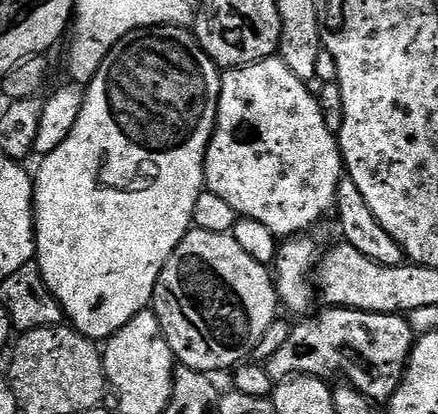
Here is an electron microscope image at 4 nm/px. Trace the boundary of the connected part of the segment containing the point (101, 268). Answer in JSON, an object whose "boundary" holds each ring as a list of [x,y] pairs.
{"boundary":[[[162,24],[156,28],[138,28],[117,46],[101,62],[97,74],[85,85],[81,114],[77,114],[77,122],[73,130],[69,130],[69,138],[57,146],[49,155],[38,161],[39,169],[34,169],[35,185],[35,258],[41,274],[45,278],[45,286],[59,299],[64,317],[70,327],[83,336],[96,342],[106,341],[114,332],[121,330],[138,312],[148,311],[151,299],[155,297],[155,283],[163,269],[163,263],[177,250],[181,238],[190,232],[193,225],[193,206],[197,206],[197,198],[205,190],[203,163],[207,157],[207,147],[215,129],[217,106],[219,105],[219,77],[221,69],[212,62],[209,54],[197,42],[194,31],[177,24]]]}

